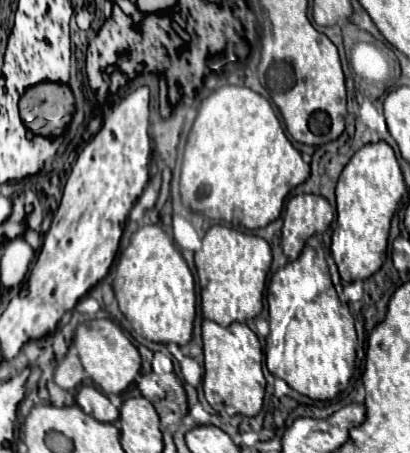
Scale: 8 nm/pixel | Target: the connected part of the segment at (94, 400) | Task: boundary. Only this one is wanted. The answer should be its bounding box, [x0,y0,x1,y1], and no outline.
[75,385,119,423]

